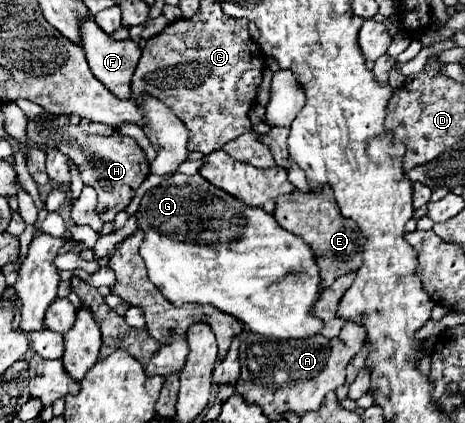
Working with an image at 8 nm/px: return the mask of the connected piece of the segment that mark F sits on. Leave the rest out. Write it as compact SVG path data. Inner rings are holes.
M86 20L82 24L82 48L86 52L86 60L92 68L92 74L116 96L122 100L130 100L130 80L136 70L136 64L140 60L140 46L134 40L114 40L112 36L106 36L100 26L96 26L94 20Z

